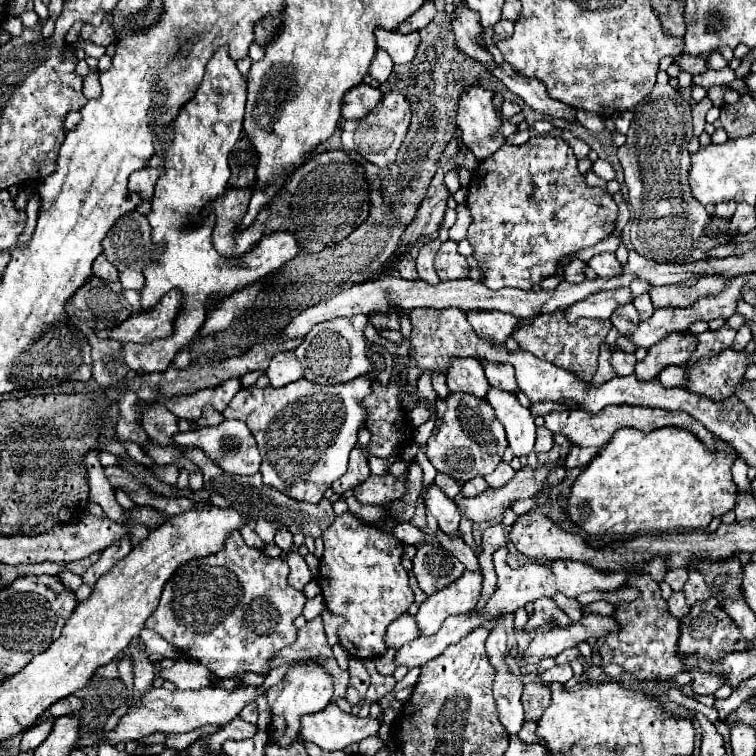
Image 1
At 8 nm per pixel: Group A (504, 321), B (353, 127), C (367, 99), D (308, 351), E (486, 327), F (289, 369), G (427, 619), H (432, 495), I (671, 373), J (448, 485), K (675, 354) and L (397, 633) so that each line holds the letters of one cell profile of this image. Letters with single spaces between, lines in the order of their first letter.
A E
B
C
D
F
G
H
I
J
K
L

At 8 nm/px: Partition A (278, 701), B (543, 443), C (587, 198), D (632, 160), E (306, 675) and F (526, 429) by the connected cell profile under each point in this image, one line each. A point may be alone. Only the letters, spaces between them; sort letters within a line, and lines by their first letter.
A E
B
C
D
F

